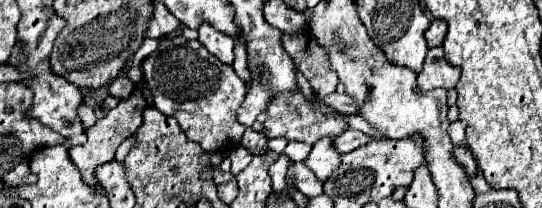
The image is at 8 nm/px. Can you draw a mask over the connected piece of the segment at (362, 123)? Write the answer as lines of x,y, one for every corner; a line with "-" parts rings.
345,115
344,118
351,129
365,132
365,134
369,134
369,136
373,136
373,138
376,139
385,138
385,136
381,132
379,132
379,130
371,128
367,121
359,115

